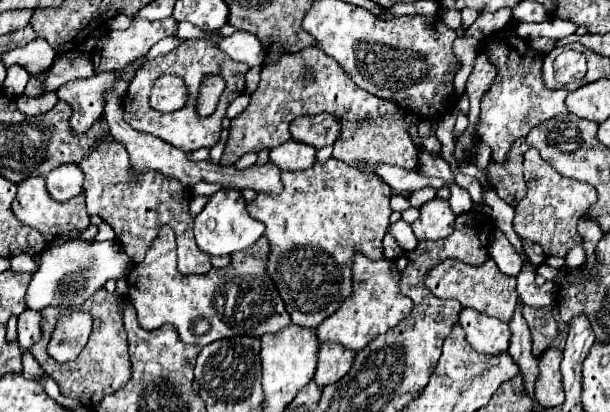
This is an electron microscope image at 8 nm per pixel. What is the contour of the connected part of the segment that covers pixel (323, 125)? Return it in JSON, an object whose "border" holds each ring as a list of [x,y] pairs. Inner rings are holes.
{"border":[[[317,114],[317,116],[303,116],[295,118],[291,124],[291,136],[299,142],[307,142],[313,148],[323,148],[335,144],[341,134],[339,120],[333,114]]]}

